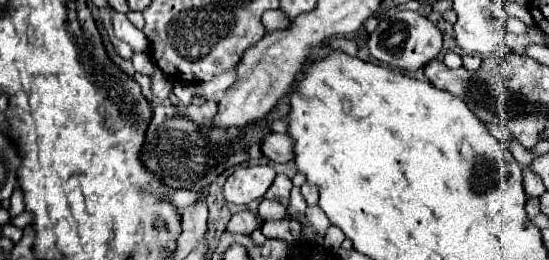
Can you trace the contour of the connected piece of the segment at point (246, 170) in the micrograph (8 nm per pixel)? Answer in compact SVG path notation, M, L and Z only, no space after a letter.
M269 165L238 166L233 175L229 175L223 195L227 203L235 205L247 205L255 199L263 199L275 175L277 173Z

